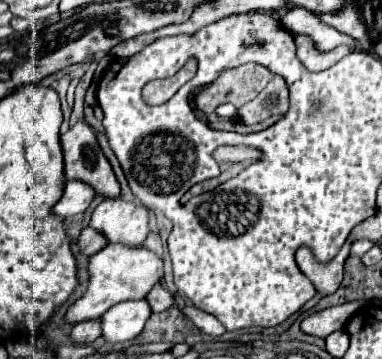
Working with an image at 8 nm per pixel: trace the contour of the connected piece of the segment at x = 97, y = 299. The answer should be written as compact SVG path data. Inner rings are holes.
M109 243L99 253L95 253L89 263L91 263L91 267L89 267L91 279L89 279L85 295L67 309L65 317L69 323L99 319L105 311L109 311L113 305L121 303L121 301L145 299L147 293L163 277L163 261L143 245L127 247L123 243Z

